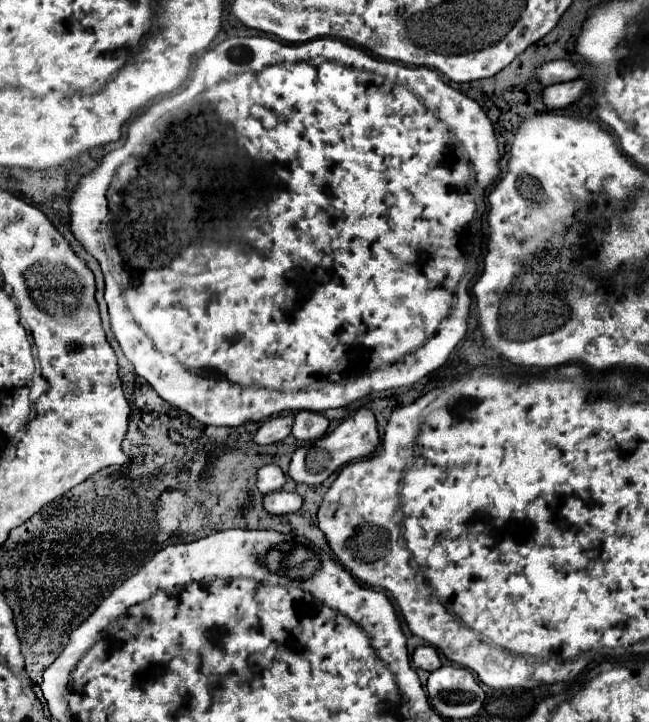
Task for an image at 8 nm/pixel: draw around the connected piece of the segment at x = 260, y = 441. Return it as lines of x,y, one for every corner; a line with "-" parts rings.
287,415
287,417
271,417
255,433
255,443
257,445
269,445
269,443
283,441
291,433
291,425
293,425
291,415

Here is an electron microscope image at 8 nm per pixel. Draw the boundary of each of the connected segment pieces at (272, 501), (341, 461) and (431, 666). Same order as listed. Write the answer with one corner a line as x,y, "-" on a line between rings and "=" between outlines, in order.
275,491
263,497
263,507
273,513
273,515
287,515
287,513
297,513
303,505
303,497
299,493
285,493
285,491
=
361,407
355,415
347,417
345,421
341,421
331,433
327,433
325,437
317,439
311,445
305,447
297,447
293,457
291,457
291,467
289,467
289,475
297,481
297,483
305,483
305,485
319,485
325,479
329,479
339,467
353,463
357,459
365,459
371,457
375,453
379,445
379,433
377,433
377,423
375,423
375,415
=
421,645
413,651
413,665
423,669
423,671
435,671
441,667
441,659
435,647
431,645

